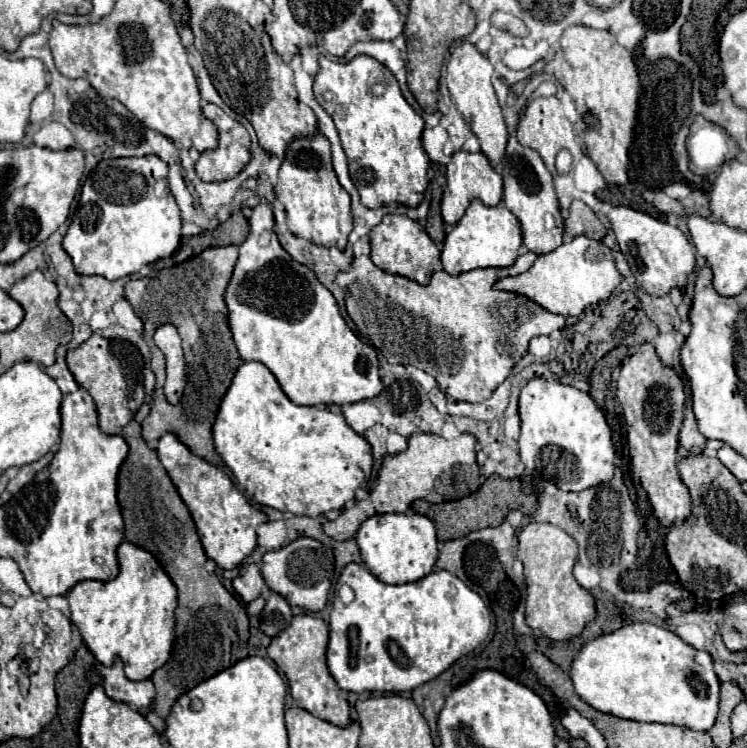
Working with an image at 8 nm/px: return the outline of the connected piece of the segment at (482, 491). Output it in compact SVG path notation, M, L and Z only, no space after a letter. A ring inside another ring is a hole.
M494 474L494 476L486 478L486 482L474 494L470 494L462 500L452 500L452 502L442 502L442 504L430 504L426 500L416 500L416 502L412 502L412 510L434 522L440 542L454 540L454 538L464 538L466 534L470 534L474 530L488 528L488 526L500 526L513 506L519 508L525 515L533 516L537 507L534 484L532 484L532 488L528 488L522 482L524 482L522 478L514 478L510 482L510 480L504 480L498 474Z

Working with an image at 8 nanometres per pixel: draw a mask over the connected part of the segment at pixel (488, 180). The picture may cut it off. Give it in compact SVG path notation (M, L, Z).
M460 150L452 154L452 160L446 166L446 182L448 186L442 194L442 218L450 226L454 226L462 218L472 198L482 200L486 206L498 206L502 200L502 178L498 172L494 172L494 168L490 166L488 158L482 152L470 154Z

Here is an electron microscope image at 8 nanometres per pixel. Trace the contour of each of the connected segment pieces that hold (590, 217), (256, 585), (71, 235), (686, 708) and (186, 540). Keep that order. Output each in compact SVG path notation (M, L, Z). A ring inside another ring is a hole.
M574 200L570 204L570 216L564 220L564 232L570 236L582 234L592 240L602 240L606 234L606 228L584 202Z
M244 564L240 574L232 580L232 586L236 594L248 604L256 600L264 588L264 578L260 574L260 568L256 564Z
M158 156L102 160L82 184L80 210L64 236L64 250L78 274L98 274L118 280L136 274L140 266L172 256L180 244L180 210L168 188L168 168Z
M634 622L584 644L572 660L570 678L574 682L576 694L584 702L588 702L594 710L618 718L628 718L636 722L674 724L706 732L714 726L718 714L720 680L712 668L712 656L706 652L698 652L696 648L688 646L682 638L678 638L674 632L656 624Z
M147 403L142 405L132 422L128 422L122 428L122 438L128 442L130 452L118 472L118 504L124 514L126 540L148 550L152 556L158 556L158 562L162 564L164 572L178 588L172 654L170 654L170 660L150 676L156 688L156 696L150 704L150 712L158 714L160 718L166 718L178 696L182 696L202 680L214 676L216 672L232 664L230 638L224 634L226 632L224 626L234 625L232 616L240 616L247 624L249 617L239 599L226 592L214 574L206 572L204 568L206 554L196 534L196 526L190 518L188 508L178 496L170 476L164 472L160 464L158 464L158 472L152 472L150 464L146 462L146 452L150 448L142 440L141 423L149 412L150 405ZM138 488L140 488L140 500L138 500ZM218 616L220 616L220 628L218 628Z

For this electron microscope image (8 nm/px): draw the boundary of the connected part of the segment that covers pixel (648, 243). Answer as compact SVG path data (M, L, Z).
M616 206L608 212L608 220L616 234L618 246L624 252L636 284L648 292L650 296L666 296L672 288L684 290L688 286L688 278L694 272L694 246L690 240L680 232L680 228L652 218L644 212L636 212L632 208L620 210L626 206Z

